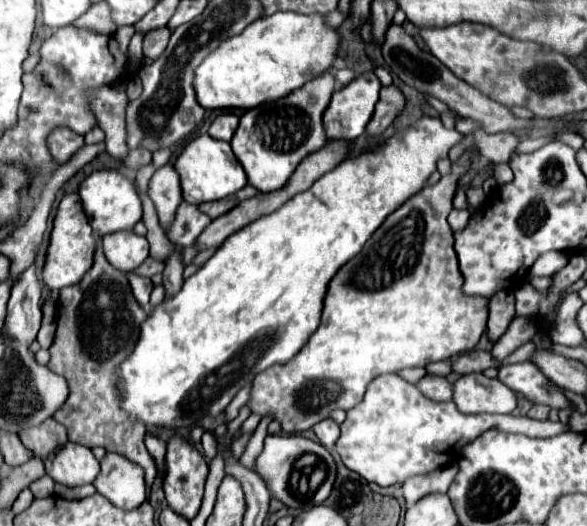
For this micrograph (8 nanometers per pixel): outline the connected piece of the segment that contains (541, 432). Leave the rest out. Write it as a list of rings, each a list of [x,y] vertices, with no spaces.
[[[380,375],[376,377],[364,395],[364,399],[348,411],[346,421],[340,425],[342,435],[336,441],[336,451],[342,457],[344,465],[368,483],[380,487],[390,487],[402,483],[404,479],[430,469],[446,465],[448,459],[454,461],[460,455],[460,449],[474,441],[480,433],[498,427],[506,433],[522,433],[528,437],[544,439],[556,437],[570,431],[568,425],[560,421],[536,421],[530,417],[516,415],[464,415],[450,403],[436,403],[424,397],[414,385],[406,383],[398,375]]]

